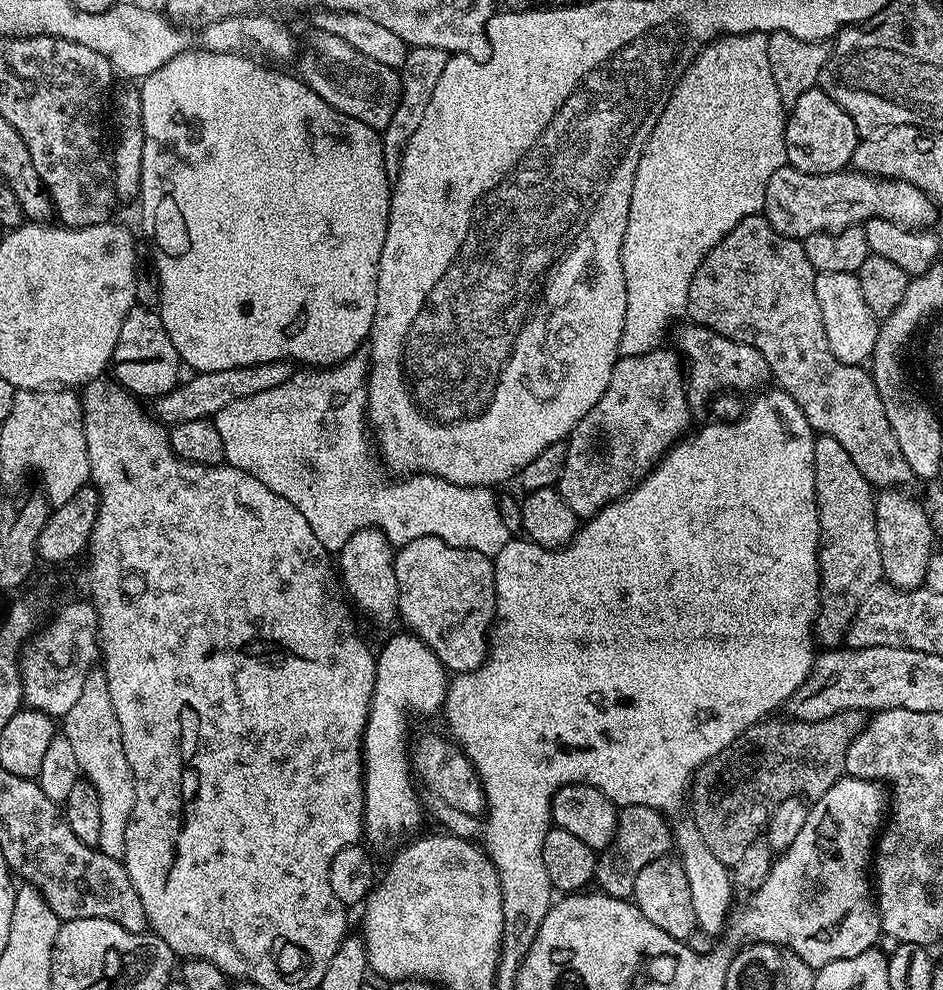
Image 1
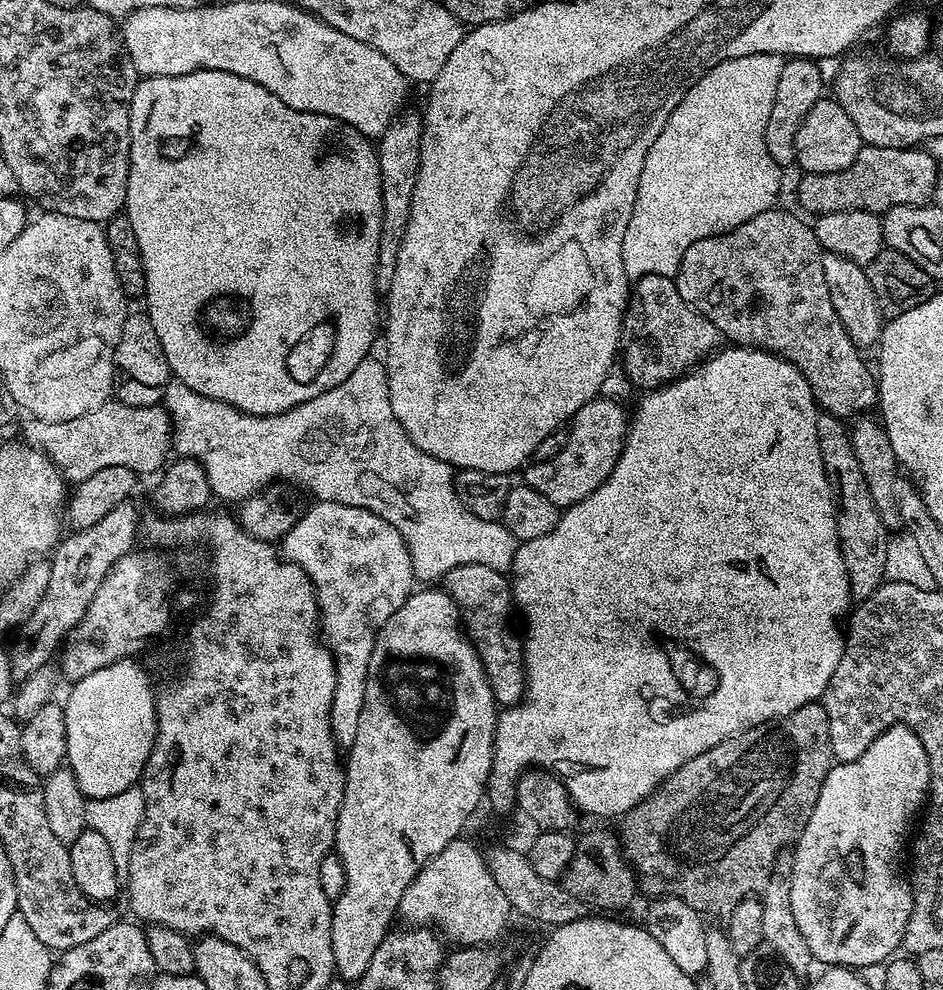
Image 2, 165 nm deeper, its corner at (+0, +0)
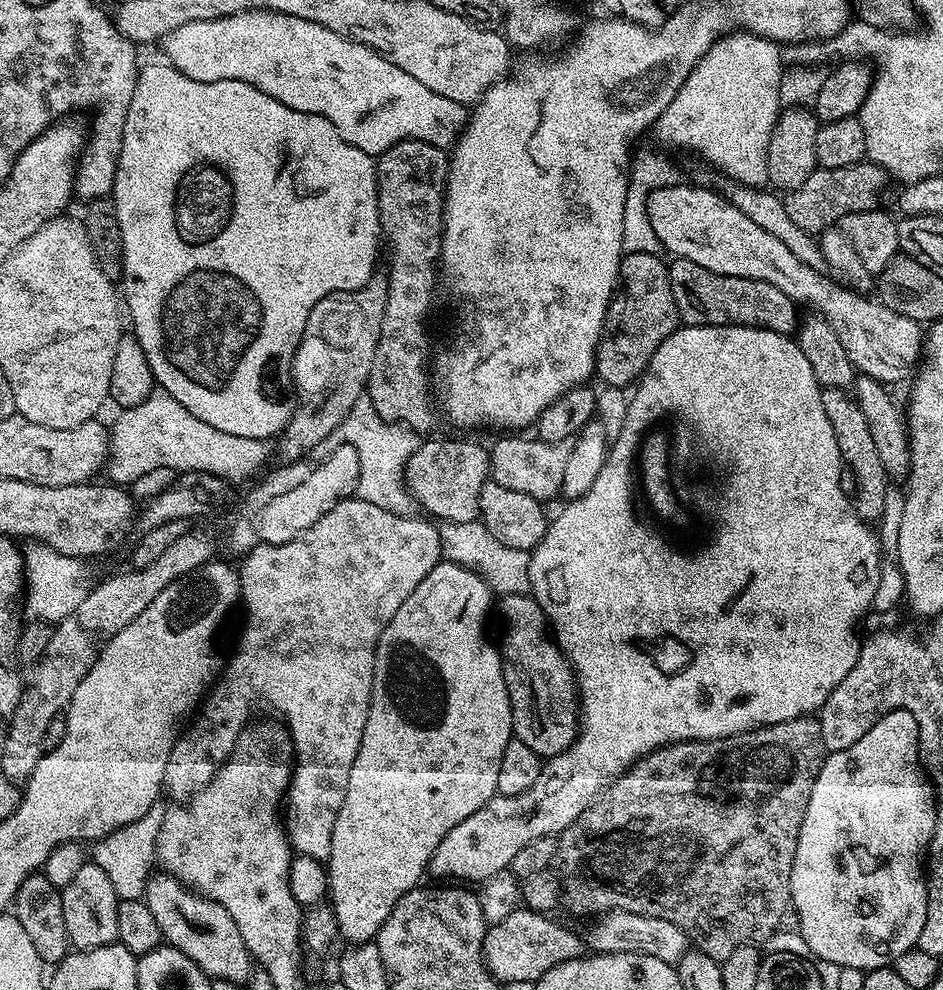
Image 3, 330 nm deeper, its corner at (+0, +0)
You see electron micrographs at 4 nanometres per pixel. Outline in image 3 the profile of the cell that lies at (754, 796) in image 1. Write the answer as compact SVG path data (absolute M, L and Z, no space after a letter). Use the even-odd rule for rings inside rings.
M812 714L769 724L767 728L754 728L751 732L742 732L738 736L727 736L721 740L680 740L676 744L654 749L650 755L636 761L627 772L613 780L594 803L559 837L558 872L566 885L562 892L563 899L572 907L572 912L576 916L592 918L612 910L626 910L630 914L666 918L666 922L674 922L674 926L688 933L699 951L721 962L730 958L730 954L734 954L738 946L763 945L784 924L784 915L787 912L789 915L790 912L790 874L794 866L794 854L798 850L802 822L810 806L810 794L824 765L825 755L820 722Z

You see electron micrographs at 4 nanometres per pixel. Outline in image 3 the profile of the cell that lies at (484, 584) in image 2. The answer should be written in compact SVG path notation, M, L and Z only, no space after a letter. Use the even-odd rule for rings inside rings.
M531 594L500 596L498 612L504 619L502 659L506 690L512 707L515 739L526 742L541 758L551 758L566 751L578 735L578 685L568 657L546 631L542 606Z

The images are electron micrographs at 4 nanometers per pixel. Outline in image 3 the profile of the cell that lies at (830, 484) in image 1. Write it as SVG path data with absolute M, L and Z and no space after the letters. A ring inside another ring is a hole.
M821 388L822 406L826 409L826 416L834 426L834 438L838 438L838 450L845 469L852 471L856 479L856 496L854 492L854 507L856 513L865 522L879 521L883 514L886 490L890 485L886 470L883 469L881 459L878 458L877 447L874 446L873 435L866 424L866 417L856 404L855 399L842 388Z

